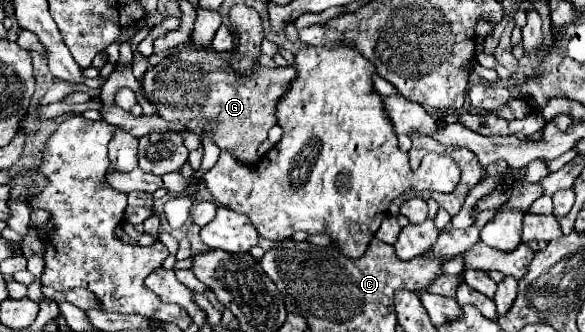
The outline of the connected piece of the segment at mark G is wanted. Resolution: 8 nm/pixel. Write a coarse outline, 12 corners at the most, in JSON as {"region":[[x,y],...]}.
{"region":[[185,47],[149,67],[141,89],[161,119],[239,163],[275,125],[295,69]]}

